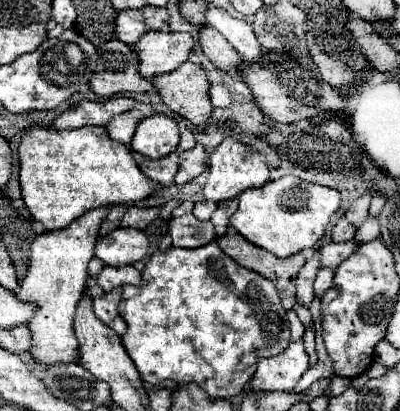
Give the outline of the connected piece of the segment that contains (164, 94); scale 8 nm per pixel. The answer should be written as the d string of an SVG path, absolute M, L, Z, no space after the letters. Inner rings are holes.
M188 61L186 65L180 65L174 73L154 77L152 83L160 91L162 101L190 123L202 125L210 119L210 81L200 65Z

